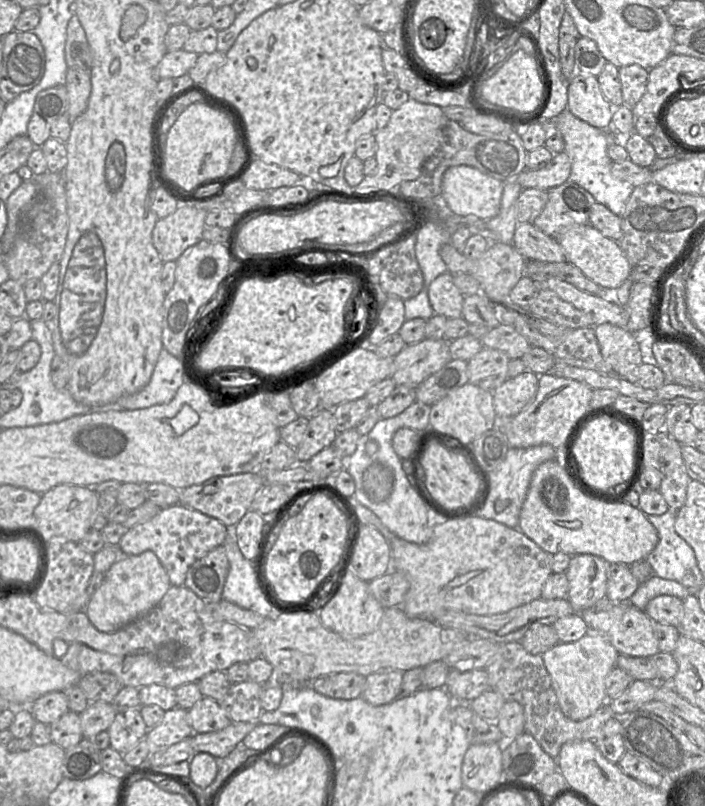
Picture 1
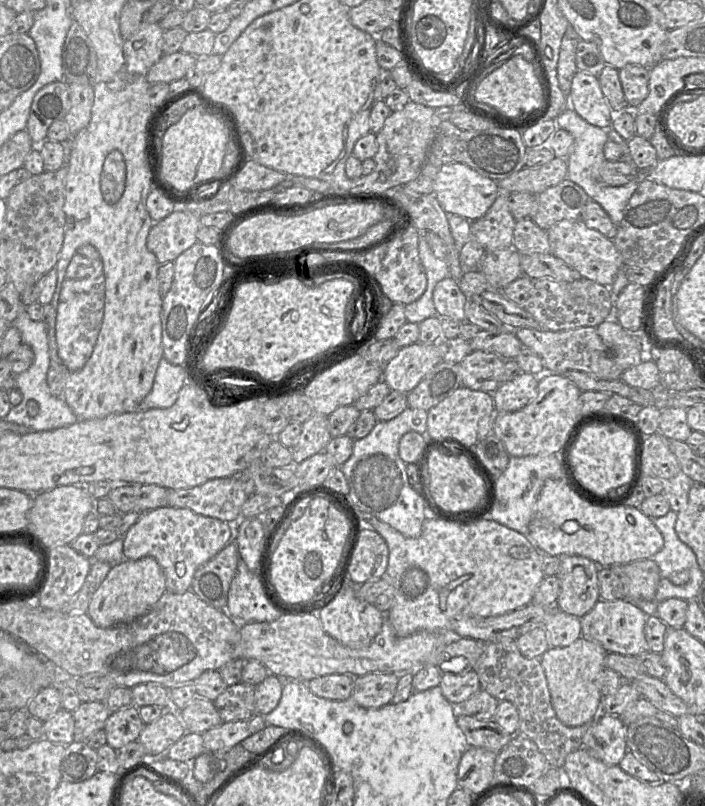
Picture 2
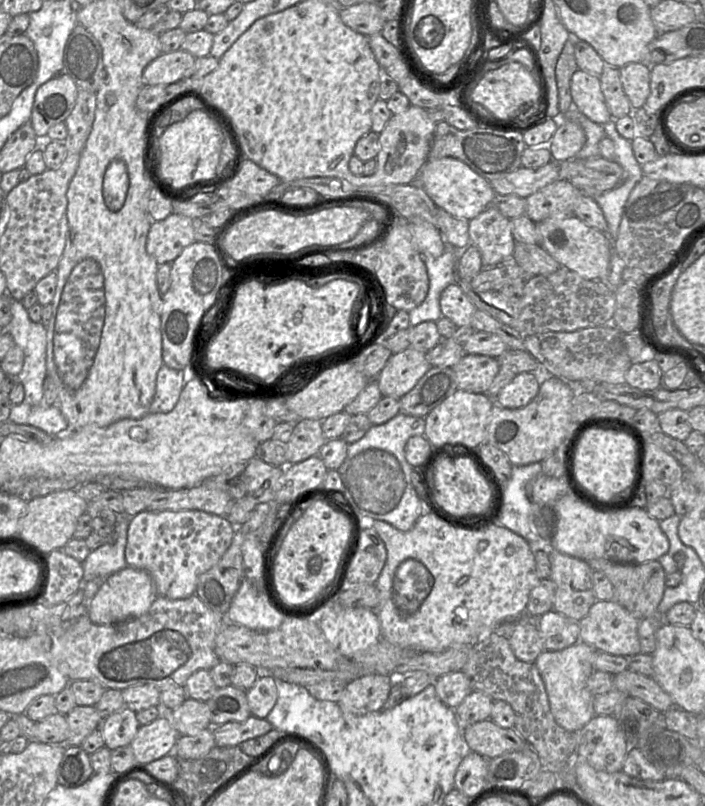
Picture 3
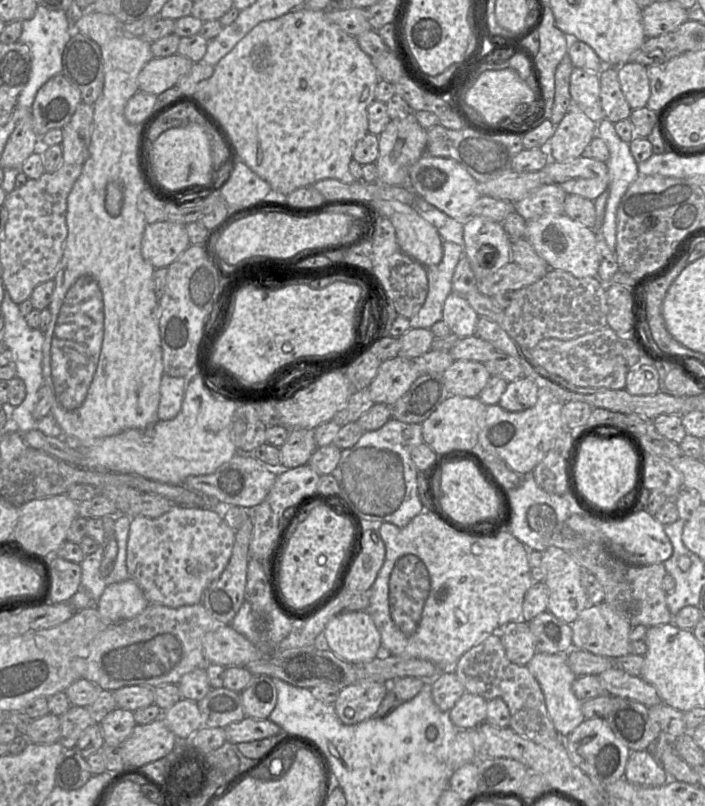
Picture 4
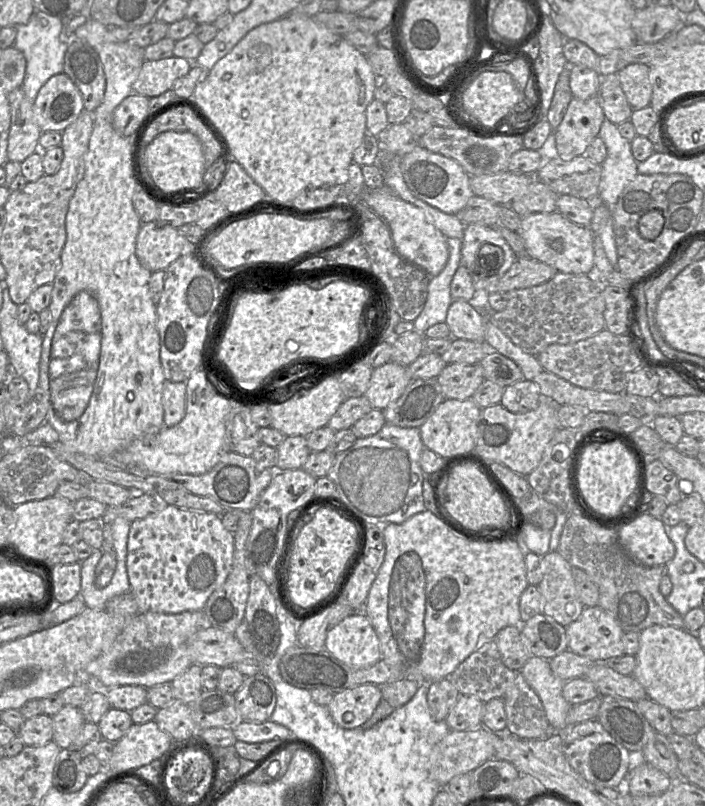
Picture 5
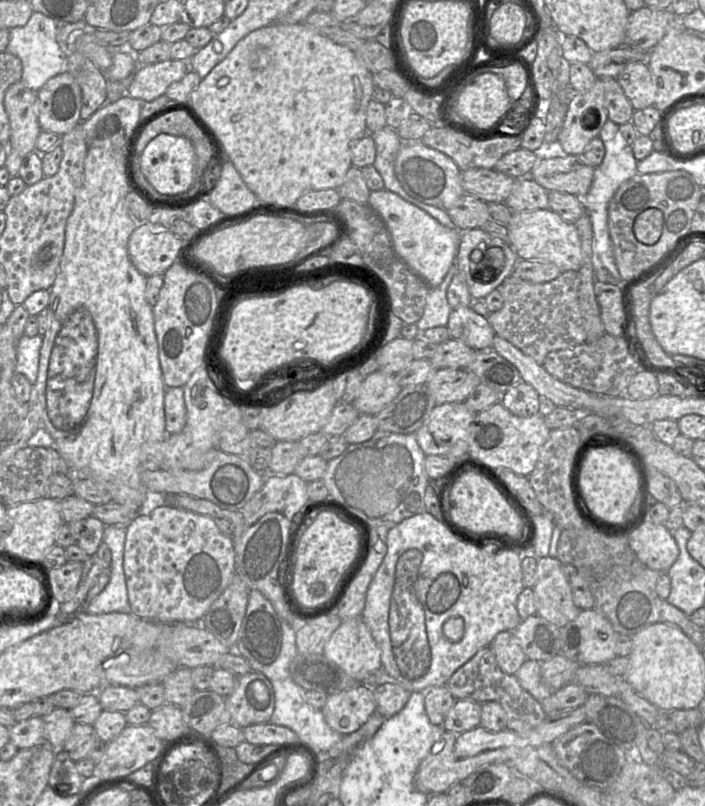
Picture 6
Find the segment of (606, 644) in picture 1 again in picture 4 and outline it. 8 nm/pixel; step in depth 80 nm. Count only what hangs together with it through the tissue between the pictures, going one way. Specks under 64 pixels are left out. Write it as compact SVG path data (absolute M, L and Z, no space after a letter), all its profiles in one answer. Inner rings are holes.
M567 653L535 654L527 667L543 693L548 715L556 731L561 737L567 737L585 720L582 713L584 701L580 701L572 691L572 684L577 676L568 666Z

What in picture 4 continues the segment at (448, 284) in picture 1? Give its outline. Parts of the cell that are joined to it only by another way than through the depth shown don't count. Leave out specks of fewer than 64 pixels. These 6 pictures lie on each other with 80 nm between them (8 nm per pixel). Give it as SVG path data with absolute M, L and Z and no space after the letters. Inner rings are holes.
M452 291L444 302L442 314L451 332L460 338L475 334L479 316L463 295Z

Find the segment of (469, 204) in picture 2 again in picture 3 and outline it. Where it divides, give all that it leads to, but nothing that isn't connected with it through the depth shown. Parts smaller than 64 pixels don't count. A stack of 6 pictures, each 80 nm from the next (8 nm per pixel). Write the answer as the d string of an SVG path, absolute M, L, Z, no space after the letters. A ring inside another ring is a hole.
M452 157L427 160L418 174L418 179L420 187L434 204L457 218L467 220L475 218L489 206L496 195L488 180L464 162Z

